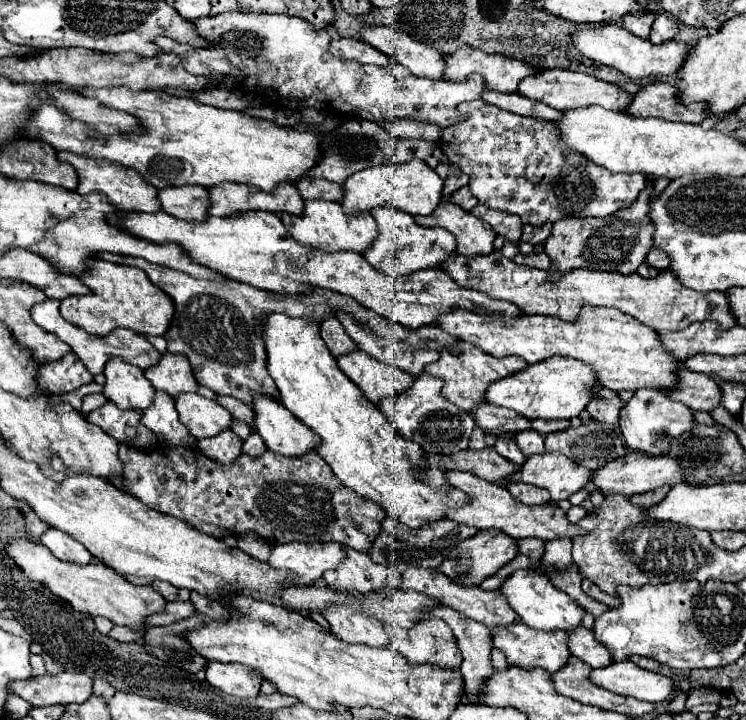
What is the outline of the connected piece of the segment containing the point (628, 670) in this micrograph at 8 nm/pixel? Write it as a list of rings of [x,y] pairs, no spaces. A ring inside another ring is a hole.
[[[620,661],[592,669],[590,681],[616,695],[634,697],[650,703],[666,701],[674,689],[674,681],[670,681],[670,677],[640,669],[632,661]]]

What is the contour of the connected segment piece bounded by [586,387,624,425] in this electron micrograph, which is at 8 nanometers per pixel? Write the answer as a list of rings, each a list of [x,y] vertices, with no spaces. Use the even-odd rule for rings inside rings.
[[[602,387],[602,399],[594,399],[594,403],[588,403],[586,411],[592,419],[604,421],[610,425],[618,425],[618,411],[622,407],[622,399],[616,395],[616,391]]]

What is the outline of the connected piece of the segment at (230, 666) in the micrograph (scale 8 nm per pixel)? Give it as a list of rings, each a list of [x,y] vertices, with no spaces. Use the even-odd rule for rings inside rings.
[[[208,661],[206,679],[212,687],[240,699],[256,697],[260,693],[262,683],[256,671],[250,671],[248,667],[242,667],[238,663],[218,663],[218,661]]]

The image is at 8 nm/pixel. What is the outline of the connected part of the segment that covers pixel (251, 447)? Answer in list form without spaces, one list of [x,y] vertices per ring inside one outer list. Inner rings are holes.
[[[250,433],[250,437],[242,445],[242,451],[248,455],[262,455],[266,451],[266,445],[258,433]]]

